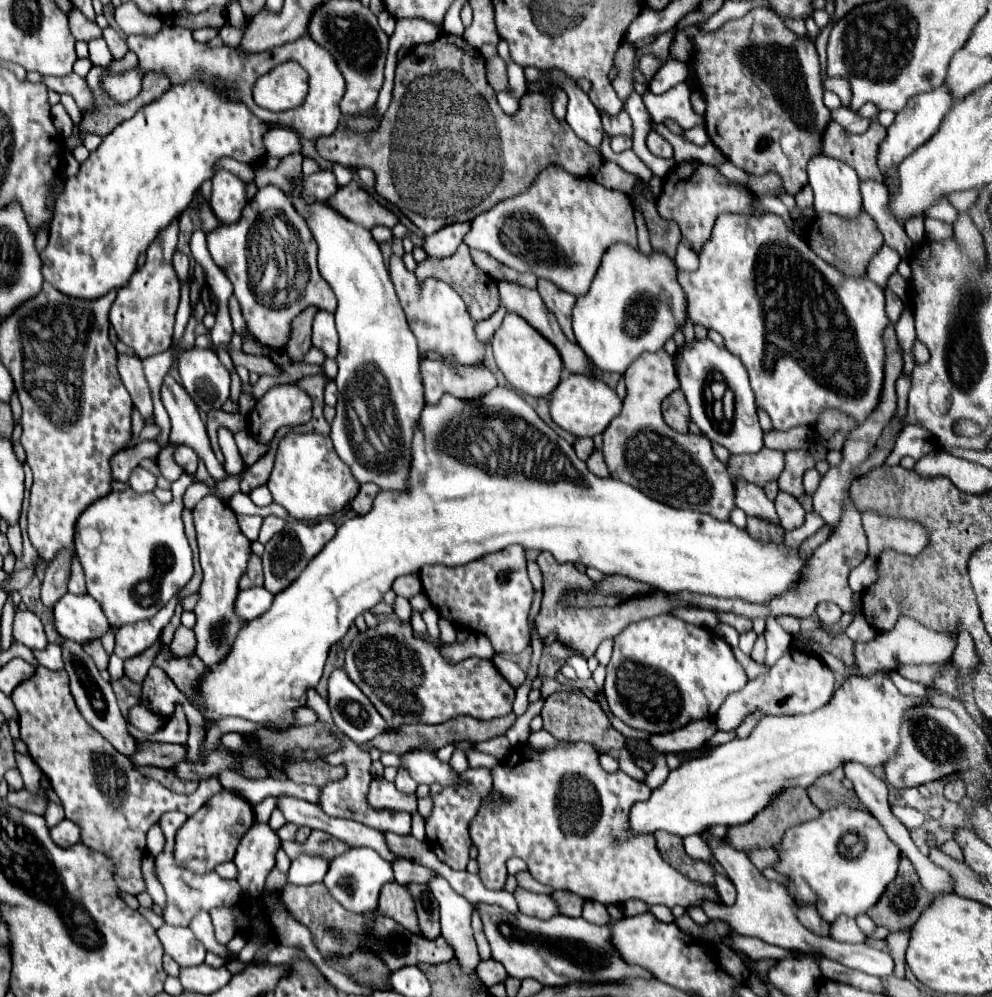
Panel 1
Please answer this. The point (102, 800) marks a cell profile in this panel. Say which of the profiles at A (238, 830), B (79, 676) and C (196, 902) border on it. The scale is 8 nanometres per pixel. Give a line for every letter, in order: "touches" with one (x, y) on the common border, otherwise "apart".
A: touches (205, 803)
B: touches (87, 721)
C: touches (173, 810)

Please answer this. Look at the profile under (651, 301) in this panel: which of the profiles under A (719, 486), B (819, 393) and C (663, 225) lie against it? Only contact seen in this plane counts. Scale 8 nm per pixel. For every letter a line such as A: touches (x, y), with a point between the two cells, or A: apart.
A: touches (639, 357)
B: touches (687, 297)
C: touches (664, 251)

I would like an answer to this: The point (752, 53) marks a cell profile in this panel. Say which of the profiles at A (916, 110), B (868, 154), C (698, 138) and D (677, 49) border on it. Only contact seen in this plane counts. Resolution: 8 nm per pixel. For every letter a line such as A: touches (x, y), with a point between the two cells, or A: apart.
A: apart
B: touches (822, 134)
C: touches (706, 132)
D: touches (690, 45)

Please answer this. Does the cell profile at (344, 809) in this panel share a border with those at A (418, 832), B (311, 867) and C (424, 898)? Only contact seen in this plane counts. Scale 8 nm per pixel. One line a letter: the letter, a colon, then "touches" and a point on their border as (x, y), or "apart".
A: touches (410, 822)
B: apart
C: apart

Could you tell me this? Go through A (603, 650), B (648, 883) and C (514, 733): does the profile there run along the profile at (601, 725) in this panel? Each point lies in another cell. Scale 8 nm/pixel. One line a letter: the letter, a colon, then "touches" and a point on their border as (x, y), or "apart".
A: apart
B: touches (579, 741)
C: touches (542, 707)

